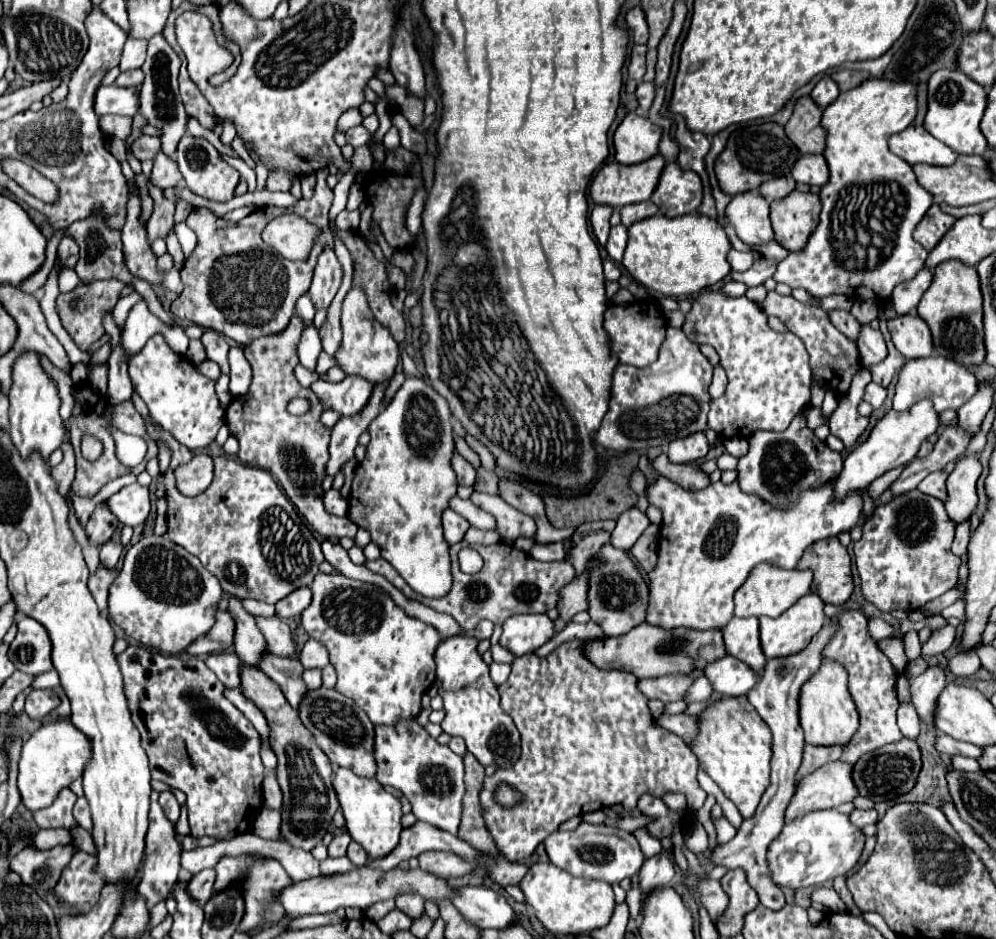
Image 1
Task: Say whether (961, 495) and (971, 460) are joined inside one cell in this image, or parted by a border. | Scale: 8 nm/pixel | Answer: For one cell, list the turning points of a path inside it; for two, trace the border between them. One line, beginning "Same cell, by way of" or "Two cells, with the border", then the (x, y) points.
Same cell, by way of (971, 478)

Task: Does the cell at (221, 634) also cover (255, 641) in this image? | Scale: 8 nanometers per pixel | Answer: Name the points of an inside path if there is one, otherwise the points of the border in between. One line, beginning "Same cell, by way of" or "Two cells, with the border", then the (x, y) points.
Two cells, with the border (228, 612), (235, 619), (236, 624), (236, 636), (234, 639), (233, 646)

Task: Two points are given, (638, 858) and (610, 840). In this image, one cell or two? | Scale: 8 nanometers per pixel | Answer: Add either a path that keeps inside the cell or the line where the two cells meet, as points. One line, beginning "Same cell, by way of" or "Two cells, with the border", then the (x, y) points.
Same cell, by way of (620, 856)

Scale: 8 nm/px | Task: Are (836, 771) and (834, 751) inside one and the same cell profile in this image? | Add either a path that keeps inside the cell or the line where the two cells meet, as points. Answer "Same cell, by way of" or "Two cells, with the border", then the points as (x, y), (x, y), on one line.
Two cells, with the border (797, 784), (800, 782), (800, 779), (806, 778), (806, 775), (813, 774), (821, 766), (835, 760), (840, 760)

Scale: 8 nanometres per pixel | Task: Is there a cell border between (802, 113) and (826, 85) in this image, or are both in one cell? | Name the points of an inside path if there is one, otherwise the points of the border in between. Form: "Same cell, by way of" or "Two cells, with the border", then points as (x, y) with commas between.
Two cells, with the border (810, 96), (813, 99), (813, 102), (816, 102), (817, 106), (820, 106), (823, 109)

